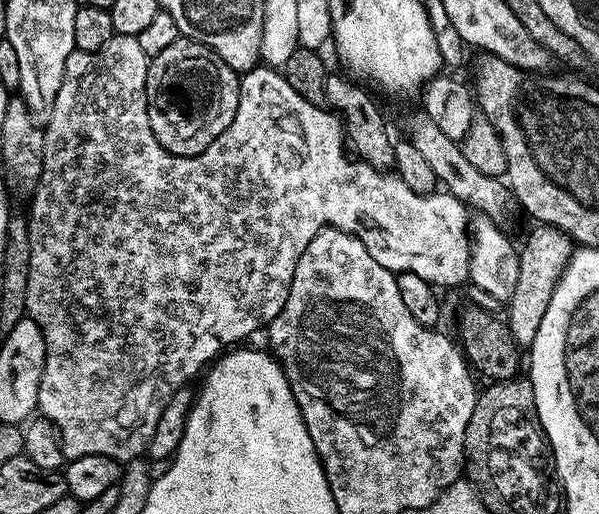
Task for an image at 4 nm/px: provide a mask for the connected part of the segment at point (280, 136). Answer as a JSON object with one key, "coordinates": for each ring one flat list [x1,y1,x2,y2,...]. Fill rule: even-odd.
{"coordinates":[[115,34,110,42,106,42,106,46,96,52,70,53,66,58,62,86,58,86,58,98,54,98,52,113,46,118,42,178,30,197,32,212,27,213,30,266,25,310,27,319,34,321,42,330,42,338,46,342,46,358,36,407,39,415,56,428,60,448,68,458,102,454,121,462,137,459,147,449,148,439,154,434,154,426,158,426,158,418,162,418,162,410,166,410,166,402,170,402,172,395,185,387,191,376,199,377,206,366,211,365,225,350,247,341,244,339,251,332,258,331,260,327,261,331,272,323,290,294,294,266,298,266,302,250,310,246,312,239,323,228,337,228,358,238,362,246,370,250,370,258,374,258,378,266,386,266,386,270,397,274,418,274,418,278,437,289,452,288,468,280,470,212,466,204,445,190,416,194,410,190,410,186,406,186,406,182,402,182,400,176,388,170,372,168,359,158,353,159,346,151,341,129,333,113,319,104,306,102,306,98,302,98,302,94,298,94,298,90,286,82,283,71,272,66,257,66,251,72,243,73,234,122,230,122,230,126,226,126,226,130,222,130,222,134,218,134,218,138,214,138,214,142,210,142,202,154,175,156,158,143,154,138,154,130,150,130,146,98,149,59,142,46,138,46,135,36]]}

